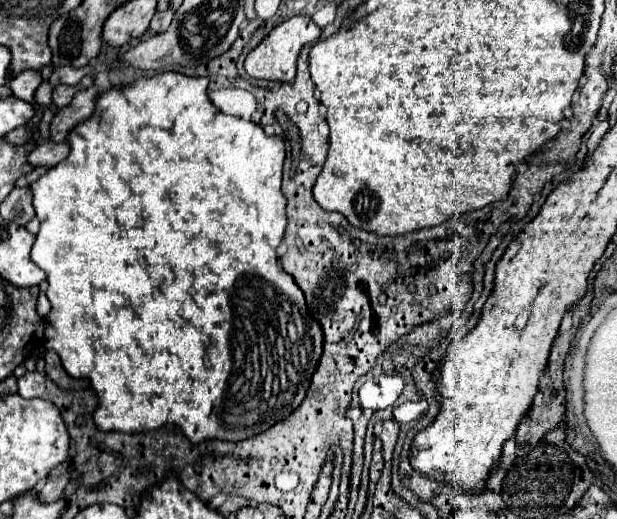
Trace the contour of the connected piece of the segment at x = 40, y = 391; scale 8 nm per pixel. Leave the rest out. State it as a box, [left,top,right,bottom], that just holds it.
[18,371,46,397]

